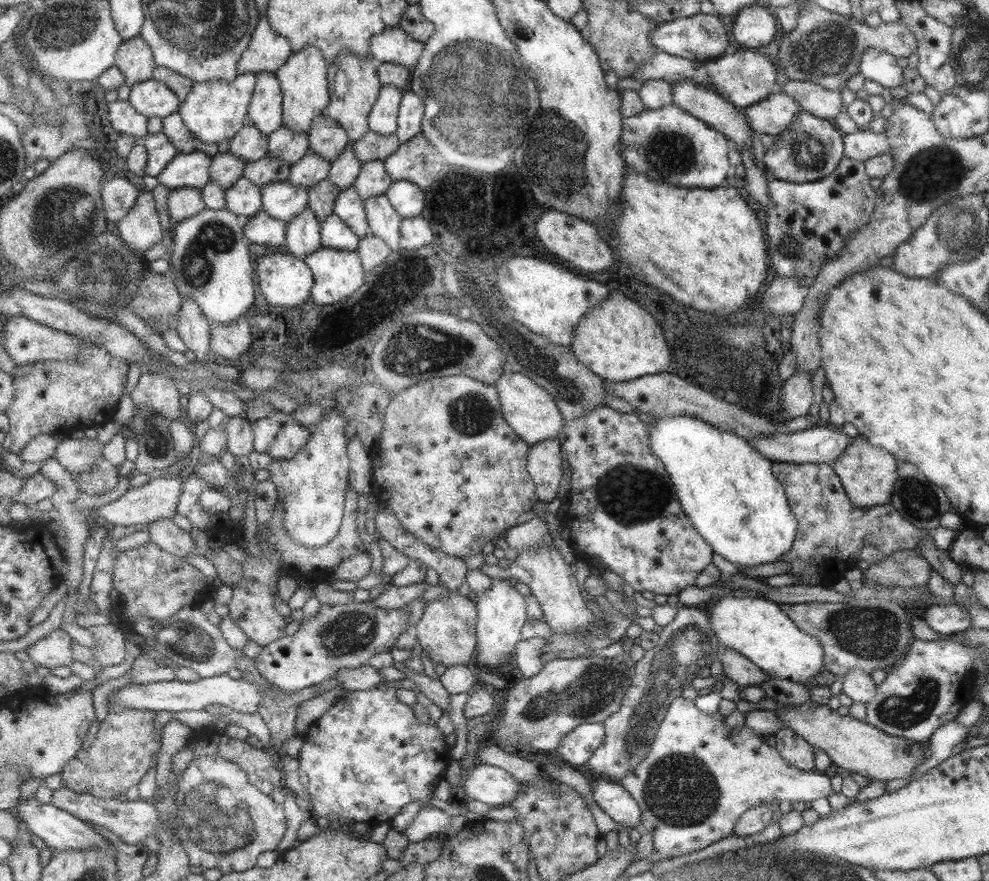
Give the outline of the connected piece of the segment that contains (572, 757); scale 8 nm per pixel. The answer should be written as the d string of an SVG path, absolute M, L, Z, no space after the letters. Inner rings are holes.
M589 722L576 726L559 741L557 752L560 760L580 769L591 759L591 754L605 740L605 727L601 722Z

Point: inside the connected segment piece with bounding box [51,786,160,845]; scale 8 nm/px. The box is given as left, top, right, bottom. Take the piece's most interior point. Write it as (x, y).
(132, 821)

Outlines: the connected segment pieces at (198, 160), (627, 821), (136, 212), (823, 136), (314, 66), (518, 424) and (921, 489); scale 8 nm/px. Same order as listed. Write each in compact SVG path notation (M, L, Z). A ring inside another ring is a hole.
M205 152L179 154L158 177L161 185L170 190L179 188L205 189L211 182L212 157Z
M588 778L593 802L617 824L627 830L640 822L641 807L618 782Z
M151 191L139 195L135 207L117 223L117 227L119 236L141 257L142 252L149 250L151 246L164 242L157 202Z
M799 112L793 122L789 124L786 133L777 135L773 142L769 144L769 148L765 150L765 154L763 154L764 170L773 174L774 179L783 180L784 182L815 182L834 173L839 166L841 152L844 149L845 144L841 144L839 132L829 124L829 120L821 120L821 118L815 118L815 115Z
M307 45L299 52L294 52L287 64L276 72L284 94L285 127L297 132L309 133L314 118L323 115L331 100L328 78L330 66L330 62L318 46Z
M501 373L493 384L498 391L501 403L502 417L529 445L542 441L544 438L557 437L561 432L565 420L554 402L553 396L542 389L537 383L521 373Z
M897 461L897 471L898 480L890 503L919 530L937 528L939 518L953 510L944 492L908 462Z

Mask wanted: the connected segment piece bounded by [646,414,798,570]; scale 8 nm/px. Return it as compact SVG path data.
M687 414L653 416L652 425L646 429L650 449L669 472L682 510L715 554L736 565L739 570L782 560L782 556L794 544L798 521L790 509L789 500L783 496L782 483L769 470L767 457L763 458L742 436L713 427Z

